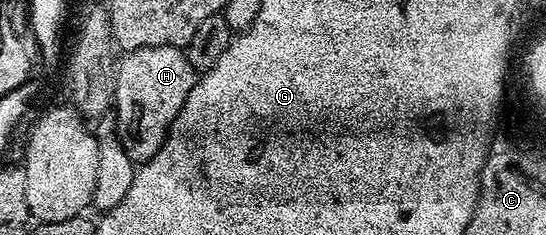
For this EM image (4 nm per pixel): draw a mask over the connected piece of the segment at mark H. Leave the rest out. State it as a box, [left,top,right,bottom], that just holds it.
[131,45,195,165]

